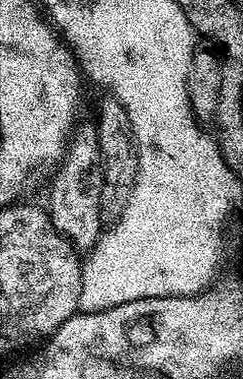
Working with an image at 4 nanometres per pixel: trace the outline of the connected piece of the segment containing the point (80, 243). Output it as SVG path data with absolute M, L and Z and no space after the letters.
M93 123L81 124L77 125L76 131L71 135L66 153L62 156L62 163L49 181L48 211L54 229L65 240L70 241L75 249L89 250L93 248L104 231L100 210L100 190L104 190L104 174L97 127Z

